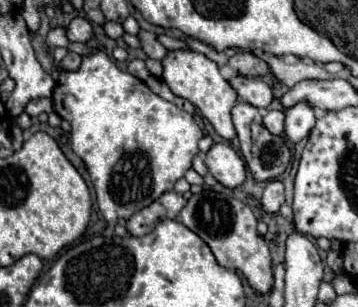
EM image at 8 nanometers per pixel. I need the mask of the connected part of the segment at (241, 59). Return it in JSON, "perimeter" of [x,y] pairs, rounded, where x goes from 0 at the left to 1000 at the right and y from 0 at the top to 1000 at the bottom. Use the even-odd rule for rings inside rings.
{"perimeter":[[[659,173],[642,192],[642,212],[659,225],[665,244],[682,244],[682,251],[732,251],[754,231],[749,212],[732,192],[709,186],[704,173]]]}

